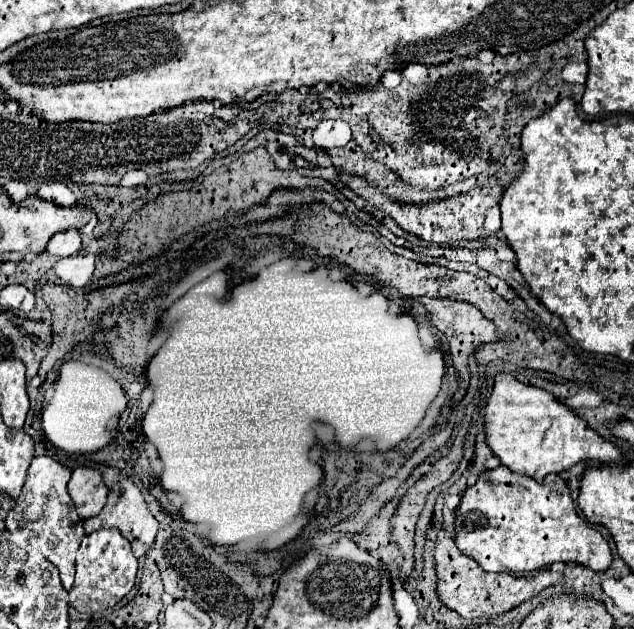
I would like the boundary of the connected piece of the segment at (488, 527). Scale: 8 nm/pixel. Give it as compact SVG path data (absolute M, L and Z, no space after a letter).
M504 465L492 471L484 471L478 477L478 481L464 491L454 523L456 523L454 539L458 549L468 557L472 557L484 571L528 573L544 569L554 561L564 561L564 563L584 565L596 573L602 573L612 563L612 551L606 537L578 515L570 489L560 475L550 475L546 477L544 483L538 483L528 475L512 473Z

